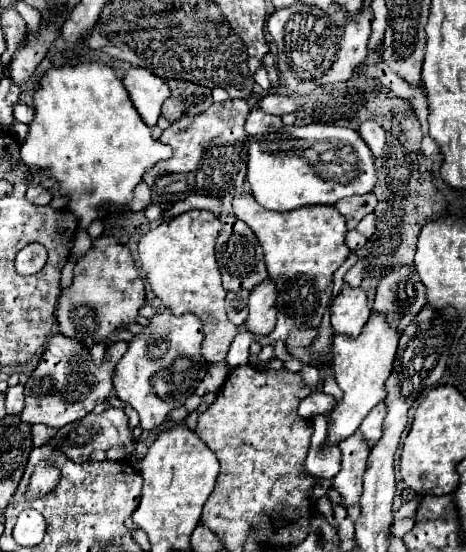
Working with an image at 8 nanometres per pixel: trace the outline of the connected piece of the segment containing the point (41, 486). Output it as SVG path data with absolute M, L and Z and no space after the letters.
M39 462L39 466L35 468L35 472L31 476L31 482L27 486L27 500L45 496L57 484L59 484L59 468L49 462Z

